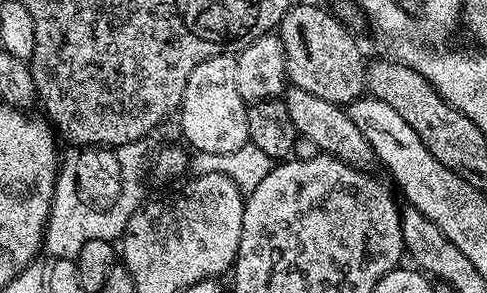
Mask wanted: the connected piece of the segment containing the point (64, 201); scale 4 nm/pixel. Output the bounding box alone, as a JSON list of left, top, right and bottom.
[43,140,148,259]

